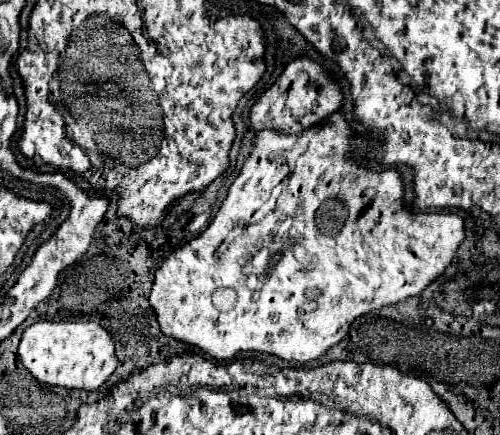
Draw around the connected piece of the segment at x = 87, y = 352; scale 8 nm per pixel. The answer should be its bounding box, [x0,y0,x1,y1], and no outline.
[18,322,118,390]

